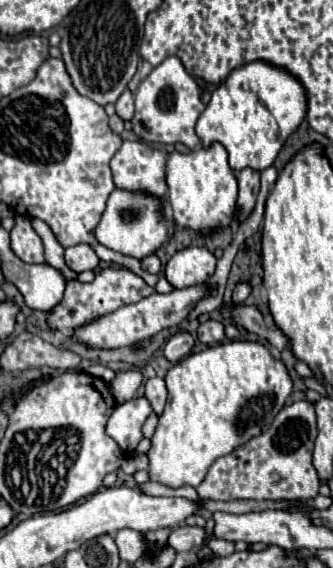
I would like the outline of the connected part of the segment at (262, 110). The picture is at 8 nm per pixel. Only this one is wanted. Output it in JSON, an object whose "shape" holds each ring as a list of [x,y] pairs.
{"shape":[[[255,61],[235,69],[225,83],[221,83],[205,111],[197,121],[197,135],[203,147],[221,143],[229,153],[229,165],[233,171],[251,167],[265,171],[277,159],[287,137],[305,119],[307,97],[303,85],[283,69]]]}

